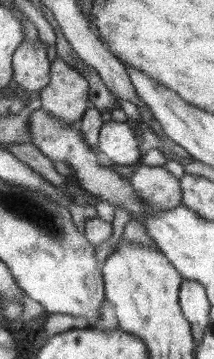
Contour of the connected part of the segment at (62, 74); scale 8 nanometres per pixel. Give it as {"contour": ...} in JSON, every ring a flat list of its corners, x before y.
{"contour":[[57,56,50,64,50,81,39,92,41,106,61,123,77,126,89,104,89,84,75,68]]}

